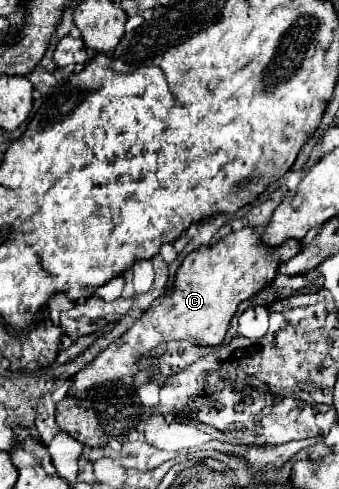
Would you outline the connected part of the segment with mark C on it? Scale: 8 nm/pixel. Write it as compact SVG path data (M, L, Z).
M242 228L224 236L214 246L200 246L192 250L180 264L172 288L164 296L156 298L152 306L134 320L132 327L118 342L104 348L90 364L70 376L68 396L86 398L94 384L106 380L120 380L124 376L136 376L140 370L140 358L160 344L174 340L194 340L198 346L218 346L230 328L230 320L238 310L238 304L258 294L268 280L276 276L278 264L296 256L300 250L298 240L288 240L280 246L266 246L260 242L260 232L254 228Z

